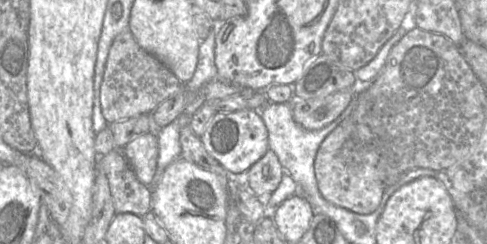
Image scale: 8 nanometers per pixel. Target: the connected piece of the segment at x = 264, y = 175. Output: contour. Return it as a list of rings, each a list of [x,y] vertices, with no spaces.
[[[268,149],[264,156],[247,170],[247,173],[248,189],[256,197],[259,197],[276,190],[284,173],[284,167],[277,155]]]

